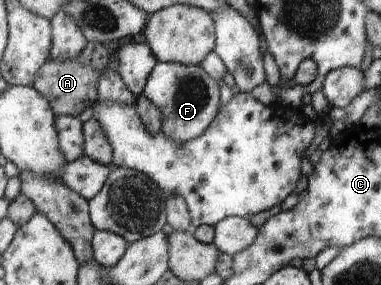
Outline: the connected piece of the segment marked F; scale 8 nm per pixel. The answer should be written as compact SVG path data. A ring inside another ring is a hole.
M176 63L156 64L148 77L143 95L163 114L161 132L169 142L185 143L204 135L219 114L219 82L215 81L200 65Z

